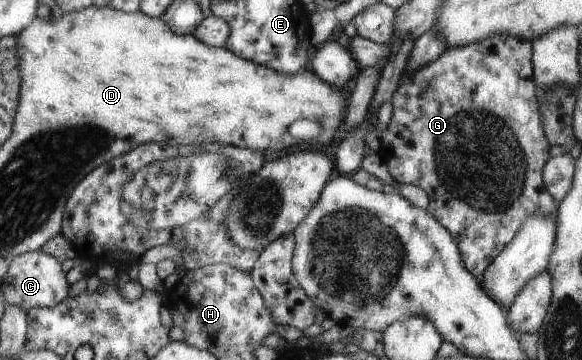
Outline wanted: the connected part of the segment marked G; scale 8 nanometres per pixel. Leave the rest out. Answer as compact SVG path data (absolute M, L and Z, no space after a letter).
M488 36L474 44L448 48L448 50L443 50L438 58L434 58L428 64L423 64L418 70L410 70L410 72L404 70L400 75L398 86L390 100L393 113L388 125L380 134L379 148L376 153L386 165L388 174L392 176L394 182L412 184L426 192L429 202L425 211L453 236L464 268L474 277L482 275L491 260L494 260L494 257L514 238L514 234L522 228L522 223L528 216L538 212L554 214L557 210L557 202L543 187L541 170L548 160L549 144L542 132L540 112L538 112L538 102L536 102L537 88L532 75L531 46L528 42L518 42L516 36Z

